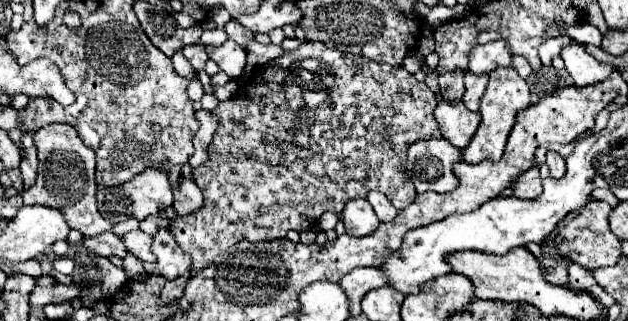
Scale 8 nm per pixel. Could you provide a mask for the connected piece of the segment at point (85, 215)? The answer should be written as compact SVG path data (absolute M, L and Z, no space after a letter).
M49 124L31 132L37 146L39 168L37 182L31 190L23 192L23 204L55 206L67 214L71 228L77 228L83 236L95 236L105 230L113 230L113 222L105 220L97 210L97 182L95 182L95 152L83 144L79 134L69 124Z

